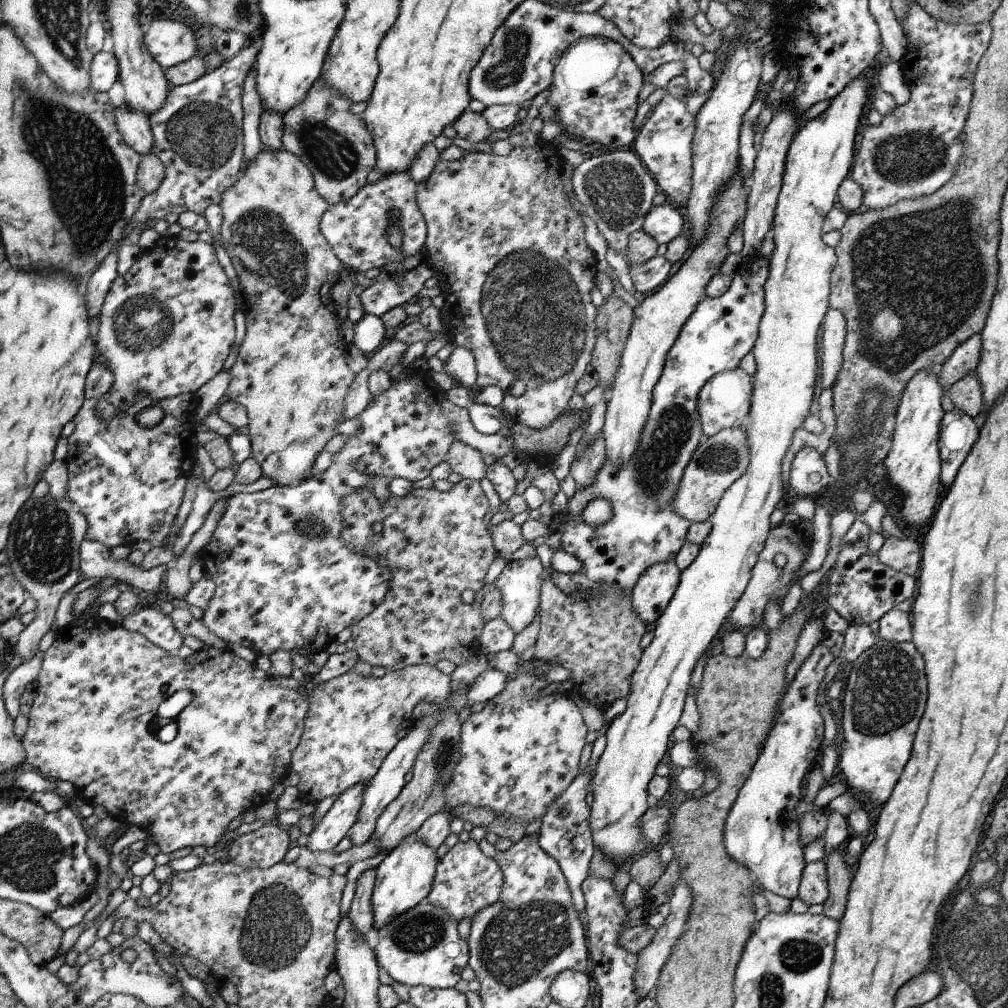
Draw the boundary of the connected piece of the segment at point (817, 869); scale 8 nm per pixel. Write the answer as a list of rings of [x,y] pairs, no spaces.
[[[824,860],[807,864],[801,875],[799,898],[807,905],[822,904],[829,898],[829,881]]]

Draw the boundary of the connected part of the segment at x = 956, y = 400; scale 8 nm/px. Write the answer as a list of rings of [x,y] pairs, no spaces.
[[[976,374],[964,376],[958,380],[950,389],[946,390],[956,410],[970,416],[972,419],[978,417],[982,411],[982,392],[980,382]]]

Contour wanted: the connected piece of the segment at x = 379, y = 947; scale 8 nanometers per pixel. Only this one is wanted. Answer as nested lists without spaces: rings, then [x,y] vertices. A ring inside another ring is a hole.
[[[426,900],[396,916],[388,925],[375,933],[373,950],[377,964],[382,967],[392,979],[408,988],[424,986],[428,989],[448,989],[456,987],[461,980],[462,971],[469,965],[469,947],[458,933],[457,923],[439,907],[431,906]]]

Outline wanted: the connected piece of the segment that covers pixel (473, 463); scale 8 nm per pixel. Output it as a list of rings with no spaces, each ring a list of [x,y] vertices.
[[[455,441],[451,445],[446,461],[452,471],[460,474],[464,479],[480,481],[486,477],[488,466],[484,464],[483,455],[461,441]]]

